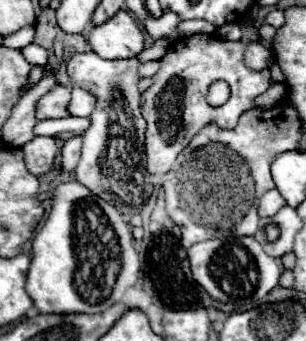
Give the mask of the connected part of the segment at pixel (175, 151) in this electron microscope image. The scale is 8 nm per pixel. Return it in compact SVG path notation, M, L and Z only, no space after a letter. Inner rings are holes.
M193 35L181 39L161 59L161 69L153 75L153 85L141 93L141 113L147 121L147 171L167 173L177 155L189 145L189 141L209 123L217 123L223 129L233 129L239 115L255 107L255 97L265 93L271 85L269 71L251 71L243 63L243 41L223 41L215 35ZM225 81L231 89L227 103L211 107L205 99L209 85Z

